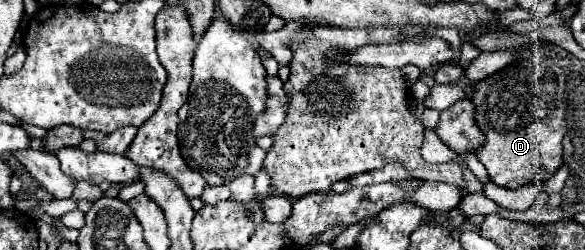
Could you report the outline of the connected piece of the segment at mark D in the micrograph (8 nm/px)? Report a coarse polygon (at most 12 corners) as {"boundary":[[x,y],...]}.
{"boundary":[[518,61],[470,85],[490,181],[548,181],[566,75]]}

